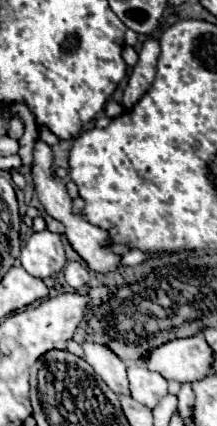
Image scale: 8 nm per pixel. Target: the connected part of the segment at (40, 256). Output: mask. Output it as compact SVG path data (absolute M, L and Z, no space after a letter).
M47 229L41 233L33 233L31 239L23 245L19 261L23 269L33 277L47 279L57 275L67 261L61 237Z

